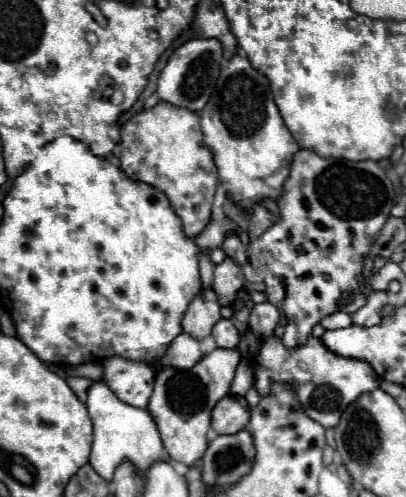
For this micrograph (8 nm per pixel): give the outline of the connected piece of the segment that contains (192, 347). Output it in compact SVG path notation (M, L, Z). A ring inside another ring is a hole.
M180 333L166 349L164 357L156 359L152 365L154 369L166 369L166 367L174 367L174 369L190 369L194 363L198 363L202 357L200 351L200 343L192 337L188 337L186 333Z

